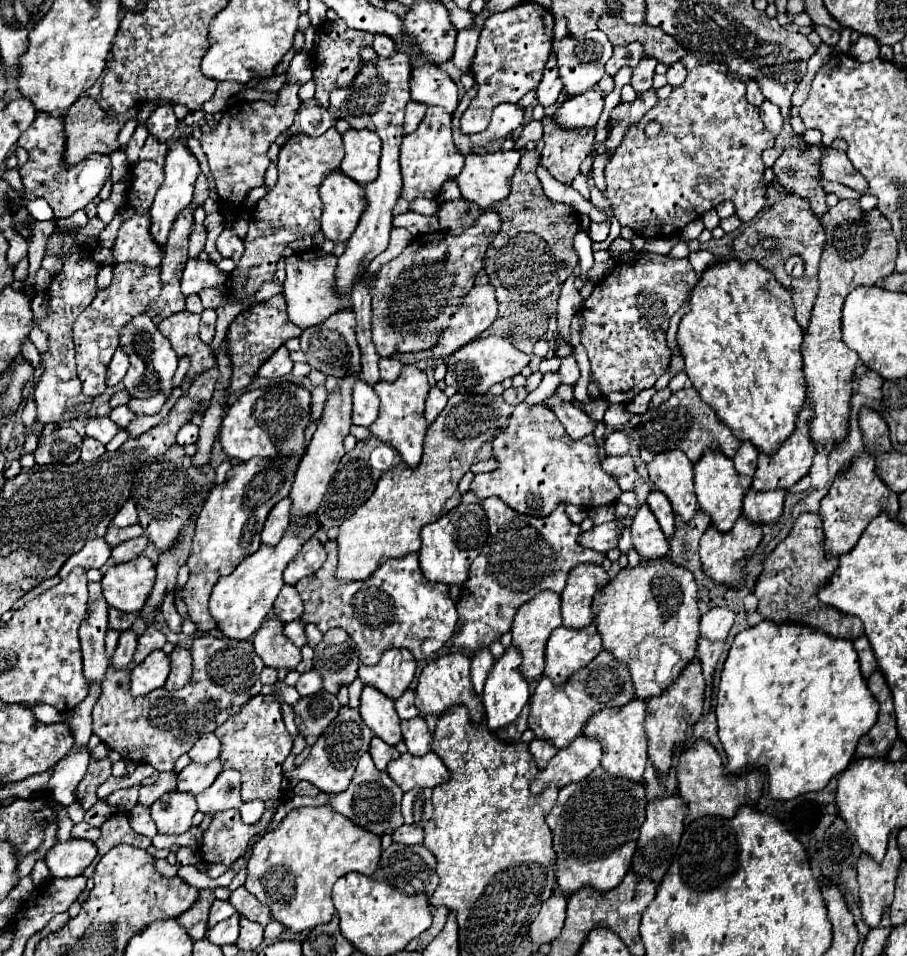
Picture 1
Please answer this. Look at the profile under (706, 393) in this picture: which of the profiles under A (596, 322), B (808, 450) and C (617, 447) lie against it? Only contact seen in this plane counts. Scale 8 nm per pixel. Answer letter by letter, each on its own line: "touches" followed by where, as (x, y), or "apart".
A: touches (692, 287)
B: touches (789, 436)
C: apart

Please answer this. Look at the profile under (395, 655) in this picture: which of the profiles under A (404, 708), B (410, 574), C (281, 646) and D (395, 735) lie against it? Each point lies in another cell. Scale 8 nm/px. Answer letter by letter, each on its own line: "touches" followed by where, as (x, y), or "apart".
A: touches (401, 694)
B: touches (390, 649)
C: apart
D: touches (380, 691)

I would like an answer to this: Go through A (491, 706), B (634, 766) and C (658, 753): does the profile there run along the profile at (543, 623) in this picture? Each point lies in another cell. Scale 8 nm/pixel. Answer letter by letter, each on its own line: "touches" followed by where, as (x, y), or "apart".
A: touches (520, 663)
B: apart
C: apart

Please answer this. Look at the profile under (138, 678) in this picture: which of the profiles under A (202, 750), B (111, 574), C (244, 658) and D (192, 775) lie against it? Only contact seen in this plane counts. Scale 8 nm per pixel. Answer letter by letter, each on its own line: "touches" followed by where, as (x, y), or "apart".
A: apart
B: apart
C: touches (140, 695)
D: apart

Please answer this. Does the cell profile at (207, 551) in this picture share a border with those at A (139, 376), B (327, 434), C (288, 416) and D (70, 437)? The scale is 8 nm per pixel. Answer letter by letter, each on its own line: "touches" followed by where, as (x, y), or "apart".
A: apart
B: touches (293, 476)
C: touches (267, 458)
D: apart

